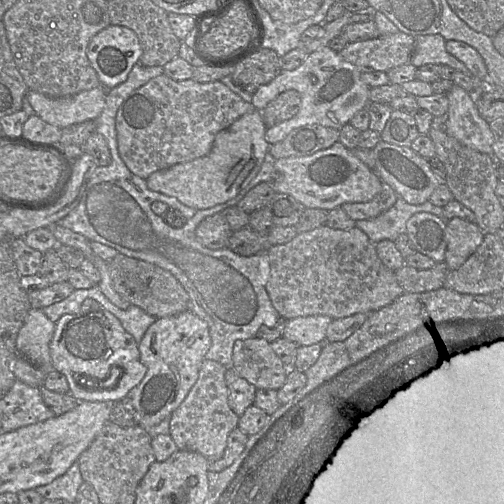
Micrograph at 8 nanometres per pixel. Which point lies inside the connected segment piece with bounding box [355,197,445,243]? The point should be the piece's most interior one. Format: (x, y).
(391, 223)

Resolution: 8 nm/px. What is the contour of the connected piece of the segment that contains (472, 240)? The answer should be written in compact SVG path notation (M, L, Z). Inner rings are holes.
M453 217L447 221L447 248L444 262L456 269L483 241L485 233L475 222Z

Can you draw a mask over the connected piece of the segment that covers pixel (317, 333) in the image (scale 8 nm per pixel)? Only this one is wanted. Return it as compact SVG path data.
M325 315L302 316L287 320L282 337L299 346L324 343L327 327L332 320Z

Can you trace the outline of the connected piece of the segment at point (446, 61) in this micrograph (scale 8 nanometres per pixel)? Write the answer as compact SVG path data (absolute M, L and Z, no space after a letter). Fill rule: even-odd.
M439 34L416 36L411 63L417 68L426 64L448 65L455 71L467 74L465 64L446 50L446 42Z

